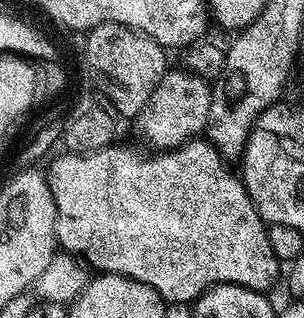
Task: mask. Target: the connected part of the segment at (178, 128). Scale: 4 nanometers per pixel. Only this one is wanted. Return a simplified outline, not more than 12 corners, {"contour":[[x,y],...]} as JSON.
{"contour":[[171,69],[136,119],[158,152],[205,131],[209,81]]}

